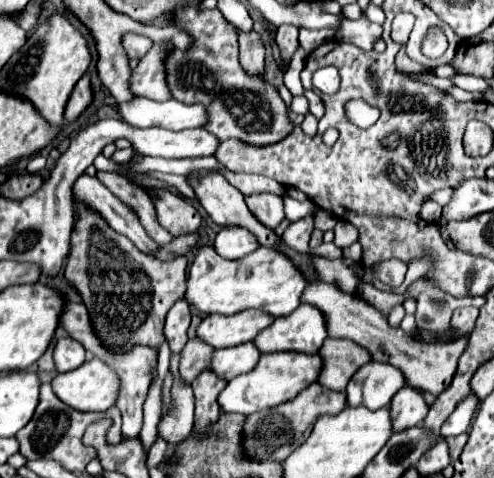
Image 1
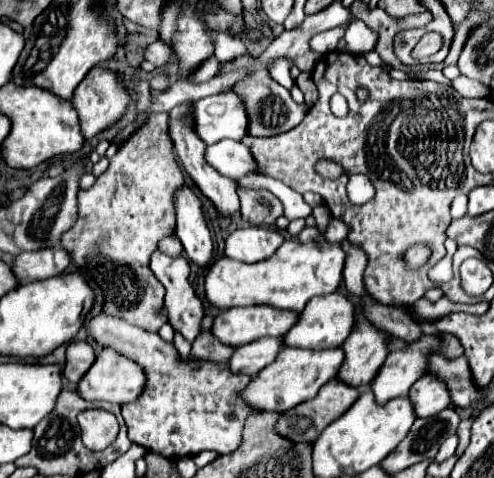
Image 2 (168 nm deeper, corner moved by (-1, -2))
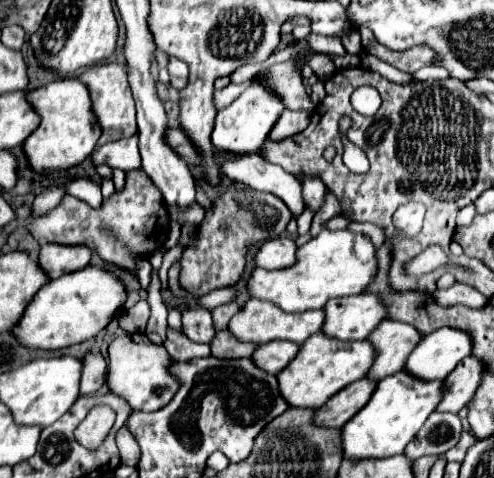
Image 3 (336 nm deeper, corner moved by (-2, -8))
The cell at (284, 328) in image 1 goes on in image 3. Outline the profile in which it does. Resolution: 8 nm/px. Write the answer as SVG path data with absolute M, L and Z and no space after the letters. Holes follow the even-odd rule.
M366 292L330 300L326 304L326 322L322 330L338 340L364 340L386 318L388 310L380 296Z

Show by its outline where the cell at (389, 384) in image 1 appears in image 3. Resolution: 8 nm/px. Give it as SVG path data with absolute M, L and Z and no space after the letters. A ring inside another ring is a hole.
M440 328L414 348L406 368L424 380L444 380L466 356L472 354L472 338L456 328Z

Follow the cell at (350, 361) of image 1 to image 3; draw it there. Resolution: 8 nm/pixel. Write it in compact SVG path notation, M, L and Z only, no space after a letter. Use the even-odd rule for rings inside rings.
M384 320L384 324L380 324L376 332L372 332L370 340L372 344L376 344L380 356L376 358L374 368L370 368L368 378L382 380L400 372L406 366L406 360L416 344L422 340L422 334L412 324Z

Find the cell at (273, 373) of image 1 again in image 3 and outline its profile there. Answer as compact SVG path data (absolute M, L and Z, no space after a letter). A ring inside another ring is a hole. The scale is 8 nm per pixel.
M318 332L300 346L296 360L292 360L292 364L288 364L288 368L284 368L284 372L278 374L282 396L288 400L290 406L320 408L344 386L362 380L372 368L374 360L376 348L372 346L370 340L342 342L338 338L326 336L324 332Z

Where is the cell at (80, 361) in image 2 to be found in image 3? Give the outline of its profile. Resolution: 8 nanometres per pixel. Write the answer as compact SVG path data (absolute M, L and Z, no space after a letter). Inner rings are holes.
M92 352L84 356L84 368L82 368L82 382L80 382L80 394L94 394L106 384L106 360L102 354Z

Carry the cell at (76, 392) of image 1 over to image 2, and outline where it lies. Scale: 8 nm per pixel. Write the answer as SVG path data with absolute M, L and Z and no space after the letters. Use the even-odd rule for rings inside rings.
M103 348L101 354L97 356L97 360L93 362L93 366L87 370L87 374L83 374L83 378L79 380L75 392L89 402L113 402L113 404L127 404L133 402L139 394L139 390L143 390L143 370L139 368L139 364L129 362L129 358L117 354L111 348Z

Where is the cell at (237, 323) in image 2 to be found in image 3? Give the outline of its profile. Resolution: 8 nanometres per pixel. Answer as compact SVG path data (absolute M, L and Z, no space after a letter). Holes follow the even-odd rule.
M250 298L244 304L244 308L230 320L228 328L232 330L232 334L238 340L244 340L244 342L266 344L266 342L272 342L272 340L290 340L290 342L296 342L296 344L304 344L306 338L320 332L324 318L326 318L324 310L308 310L308 312L300 312L300 314L288 314L288 312L282 312L276 304L272 304L268 300Z

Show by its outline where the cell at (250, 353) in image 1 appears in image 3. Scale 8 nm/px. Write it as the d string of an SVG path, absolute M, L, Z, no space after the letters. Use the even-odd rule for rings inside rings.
M272 340L268 344L262 344L254 352L252 358L256 360L258 368L262 368L264 372L278 374L296 358L298 350L300 350L300 346L292 344L288 340Z

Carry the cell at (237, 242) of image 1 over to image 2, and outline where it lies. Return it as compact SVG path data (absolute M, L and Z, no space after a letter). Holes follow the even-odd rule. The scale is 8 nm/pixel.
M247 226L231 232L225 240L225 256L241 262L259 262L255 258L269 258L281 244L283 236L273 228Z

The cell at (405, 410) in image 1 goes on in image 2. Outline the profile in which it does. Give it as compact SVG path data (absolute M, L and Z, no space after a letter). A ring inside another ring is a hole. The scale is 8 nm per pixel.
M425 374L421 376L411 388L409 388L409 400L415 408L415 416L417 418L429 418L439 414L439 410L447 408L451 398L449 392L445 388L445 382Z

